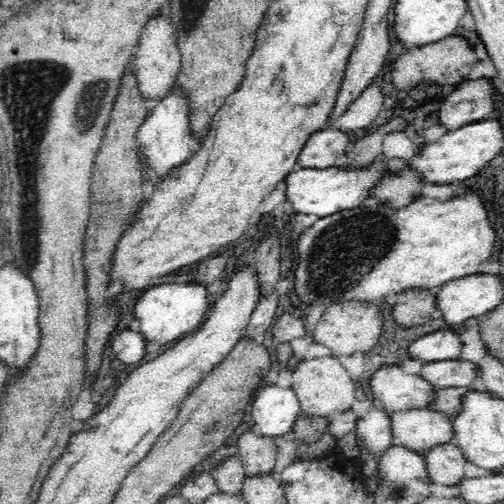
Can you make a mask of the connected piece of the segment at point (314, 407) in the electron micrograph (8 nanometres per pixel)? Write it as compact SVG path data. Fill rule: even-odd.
M316 356L309 360L300 361L292 372L293 384L290 388L299 399L302 415L332 416L336 411L352 407L355 401L355 388L357 387L346 368L342 366L338 357Z

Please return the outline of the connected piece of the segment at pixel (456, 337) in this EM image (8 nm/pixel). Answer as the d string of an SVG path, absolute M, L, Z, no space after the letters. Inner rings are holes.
M454 327L454 330L438 330L418 338L416 342L412 342L409 356L425 363L436 360L457 360L460 358L463 346L460 331Z

